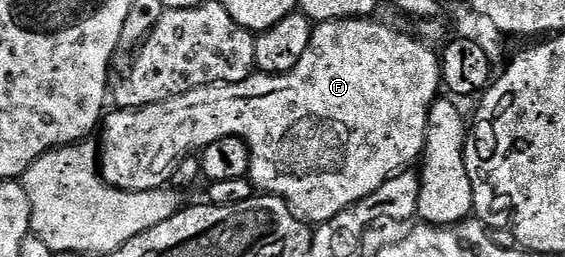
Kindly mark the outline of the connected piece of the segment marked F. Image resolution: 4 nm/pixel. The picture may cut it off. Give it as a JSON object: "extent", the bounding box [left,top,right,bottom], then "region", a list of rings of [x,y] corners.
{"extent":[98,17,442,224],"region":[[[373,17],[368,18],[341,18],[335,22],[320,22],[314,26],[314,34],[310,37],[308,52],[300,56],[300,64],[292,68],[287,74],[268,74],[265,76],[251,76],[243,82],[225,82],[219,86],[205,86],[196,88],[192,92],[184,92],[172,100],[164,100],[160,104],[148,104],[139,110],[115,109],[114,114],[107,113],[100,126],[100,149],[98,152],[98,165],[102,171],[102,179],[118,190],[161,190],[171,181],[174,173],[183,159],[197,155],[208,144],[216,140],[224,140],[224,136],[242,138],[250,149],[250,173],[248,175],[259,191],[283,198],[294,210],[294,214],[307,224],[321,224],[332,220],[341,210],[355,206],[364,200],[380,184],[396,174],[407,169],[409,162],[423,157],[426,148],[426,135],[431,129],[430,108],[434,105],[440,94],[442,86],[442,64],[433,45],[427,44],[413,33],[401,34],[382,22],[374,22]]]}

